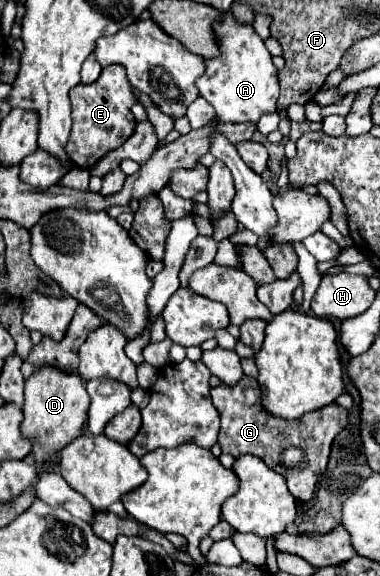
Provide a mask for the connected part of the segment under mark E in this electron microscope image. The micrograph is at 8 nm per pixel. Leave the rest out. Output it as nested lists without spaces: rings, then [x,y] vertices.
[[[108,65],[102,69],[102,75],[90,85],[76,85],[70,91],[72,103],[72,133],[68,139],[68,155],[78,167],[92,167],[104,153],[118,149],[134,131],[136,119],[130,111],[138,97],[132,91],[134,87],[126,81],[126,69],[122,65]]]

